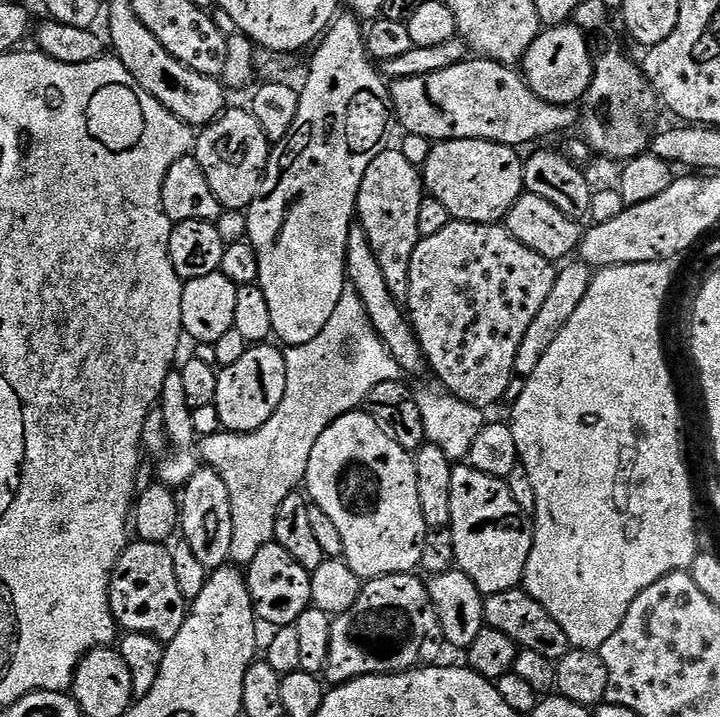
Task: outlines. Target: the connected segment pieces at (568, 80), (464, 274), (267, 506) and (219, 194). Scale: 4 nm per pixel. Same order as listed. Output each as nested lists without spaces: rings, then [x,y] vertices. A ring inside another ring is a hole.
[[[564,26],[553,32],[556,33],[552,36],[552,45],[545,52],[543,39],[538,38],[532,43],[531,54],[523,57],[522,72],[528,81],[528,87],[537,96],[541,96],[543,100],[548,100],[551,104],[572,106],[583,97],[584,92],[588,89],[588,81],[592,78],[590,52],[588,56],[587,44],[589,41],[586,39],[585,33],[572,26]]]
[[[466,220],[449,222],[438,234],[426,236],[420,239],[412,255],[408,257],[406,272],[408,271],[408,304],[406,300],[406,315],[412,325],[418,342],[420,351],[429,369],[433,368],[434,376],[439,381],[444,376],[514,376],[515,355],[518,348],[526,337],[527,330],[535,316],[546,302],[547,295],[550,294],[551,287],[554,286],[557,269],[553,261],[542,258],[542,254],[534,254],[518,238],[514,238],[507,230],[507,227],[495,224],[469,224]]]
[[[345,286],[342,290],[340,305],[336,307],[334,314],[330,314],[330,322],[326,322],[322,334],[318,334],[318,338],[302,346],[288,348],[284,352],[284,361],[286,390],[282,394],[278,410],[274,410],[272,417],[253,432],[216,430],[213,436],[206,437],[200,448],[198,447],[203,463],[221,476],[229,491],[233,518],[231,559],[240,566],[248,565],[254,554],[262,550],[262,546],[273,543],[278,510],[285,498],[304,484],[304,475],[310,462],[310,450],[314,450],[314,442],[318,442],[322,430],[329,428],[339,416],[357,411],[370,394],[370,390],[378,386],[378,382],[400,380],[402,376],[398,362],[394,362],[394,358],[372,329],[372,323],[364,314],[364,305],[360,303],[360,295],[351,286]],[[348,336],[352,336],[352,352],[348,352]]]
[[[247,107],[231,108],[221,112],[211,124],[199,129],[194,140],[194,155],[221,209],[247,210],[260,191],[260,181],[266,175],[270,141]]]

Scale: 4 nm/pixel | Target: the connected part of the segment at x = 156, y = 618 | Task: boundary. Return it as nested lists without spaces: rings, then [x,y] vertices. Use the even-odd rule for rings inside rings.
[[[129,543],[112,571],[112,581],[108,583],[108,605],[117,625],[125,633],[141,632],[161,642],[175,638],[190,615],[190,604],[184,599],[182,590],[178,590],[174,562],[164,544]]]

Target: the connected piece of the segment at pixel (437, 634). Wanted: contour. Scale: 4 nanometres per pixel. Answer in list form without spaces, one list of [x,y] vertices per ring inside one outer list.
[[[401,574],[399,576],[379,576],[377,580],[369,580],[361,587],[358,598],[354,602],[354,610],[350,610],[350,614],[344,612],[341,616],[333,619],[330,636],[334,636],[334,646],[330,646],[328,665],[323,670],[323,675],[326,677],[326,680],[328,676],[329,681],[327,680],[327,683],[329,685],[344,684],[348,680],[353,680],[356,676],[368,676],[368,670],[376,670],[376,662],[370,662],[372,656],[368,656],[360,648],[356,648],[352,644],[352,640],[350,640],[350,634],[348,634],[352,618],[358,616],[364,610],[390,610],[390,612],[394,612],[392,618],[398,618],[398,622],[400,622],[400,638],[404,638],[404,632],[408,634],[408,638],[402,642],[402,648],[396,654],[396,658],[392,658],[390,662],[384,662],[384,664],[378,662],[380,668],[382,666],[392,666],[392,672],[394,672],[394,666],[403,666],[407,670],[417,666],[432,666],[437,663],[436,655],[439,654],[440,648],[442,649],[444,635],[442,634],[442,626],[438,622],[438,614],[434,610],[432,599],[428,593],[428,585],[423,579],[420,581],[418,577],[420,576],[416,574]]]

